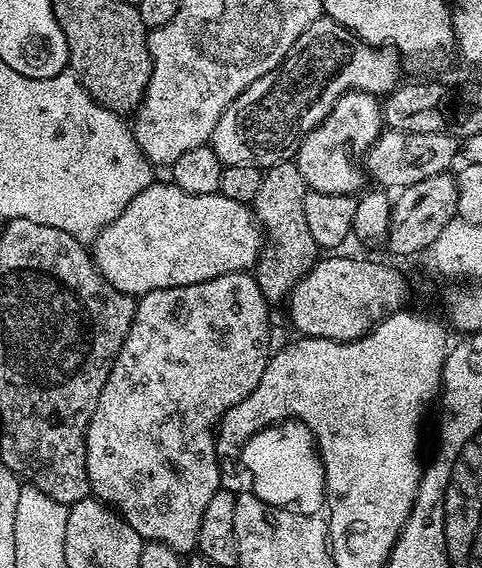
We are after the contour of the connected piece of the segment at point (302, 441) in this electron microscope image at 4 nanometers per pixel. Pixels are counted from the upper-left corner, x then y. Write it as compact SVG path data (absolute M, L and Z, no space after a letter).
M287 419L264 427L245 440L241 447L242 463L253 476L251 492L262 502L283 507L296 504L304 515L317 515L325 508L324 463L316 450L312 431L303 422Z

